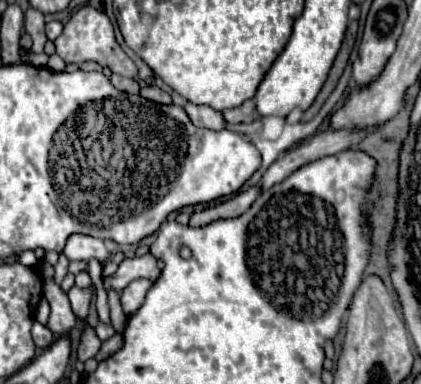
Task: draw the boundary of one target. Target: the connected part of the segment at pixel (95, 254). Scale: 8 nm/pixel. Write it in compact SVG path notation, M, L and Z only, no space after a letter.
M72 234L66 242L64 248L64 256L68 260L98 260L100 264L104 264L110 258L110 252L104 244L104 240L100 238L92 238L92 236L84 236L84 234Z

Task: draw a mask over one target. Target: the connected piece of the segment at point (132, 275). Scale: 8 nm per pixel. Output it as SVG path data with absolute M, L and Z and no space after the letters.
M148 252L144 256L135 256L133 258L126 258L118 270L112 276L104 276L104 288L108 290L116 290L122 292L132 280L136 278L148 278L148 280L156 280L160 276L160 268L156 258Z

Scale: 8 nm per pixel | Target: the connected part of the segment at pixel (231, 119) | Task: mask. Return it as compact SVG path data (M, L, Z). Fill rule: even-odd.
M246 100L244 104L240 104L240 106L236 106L236 108L224 110L224 112L222 112L222 116L224 116L224 120L226 120L228 124L254 122L254 120L258 120L258 118L260 118L260 116L258 116L258 112L256 112L256 108L254 108L254 102L252 102L252 100Z

